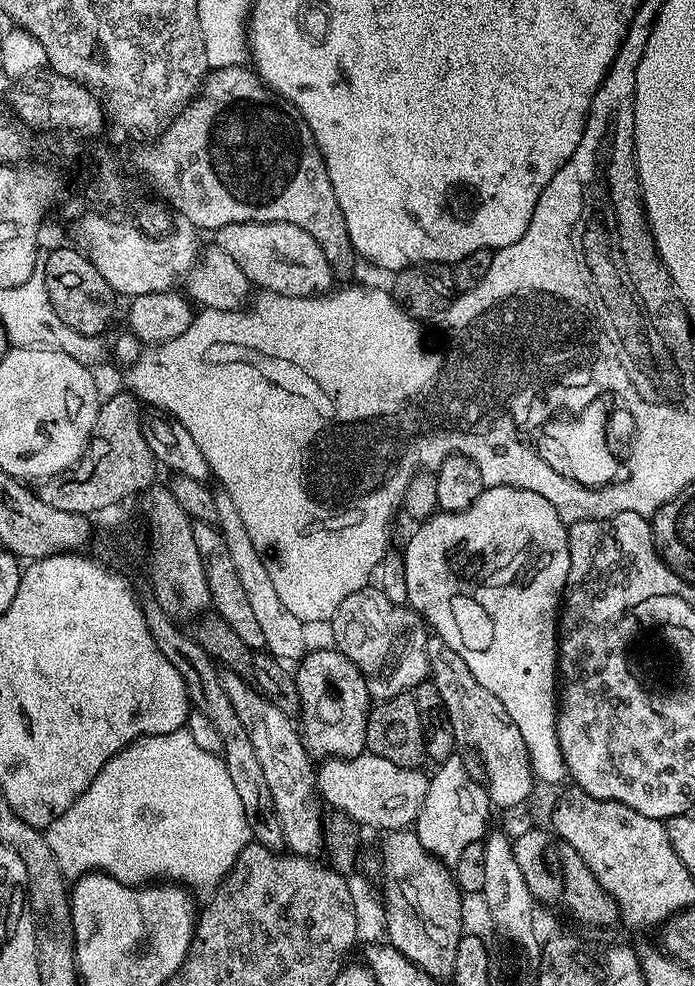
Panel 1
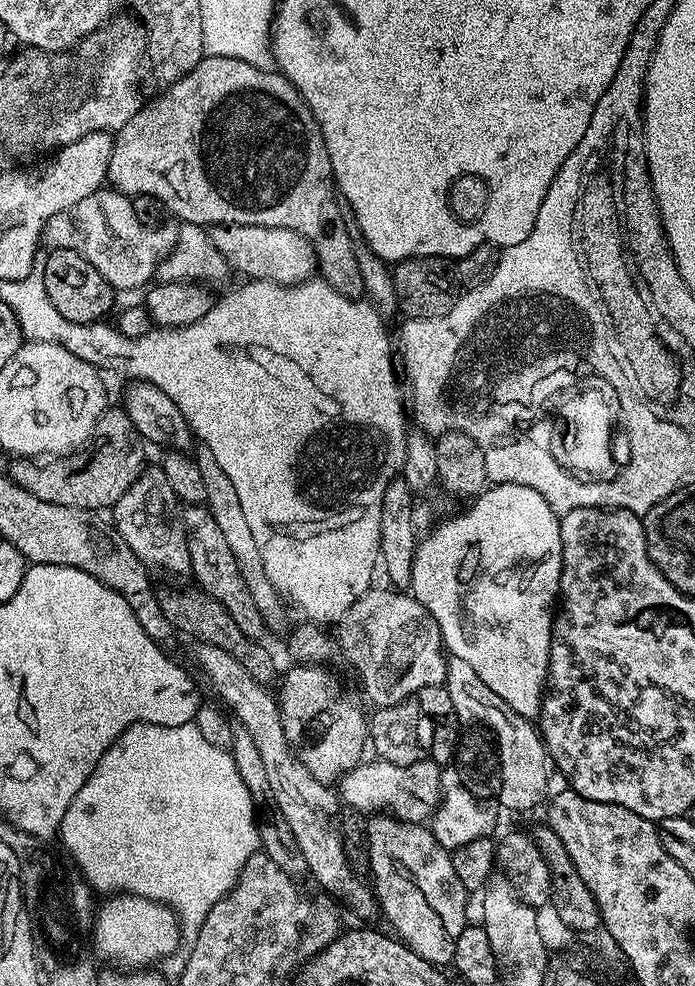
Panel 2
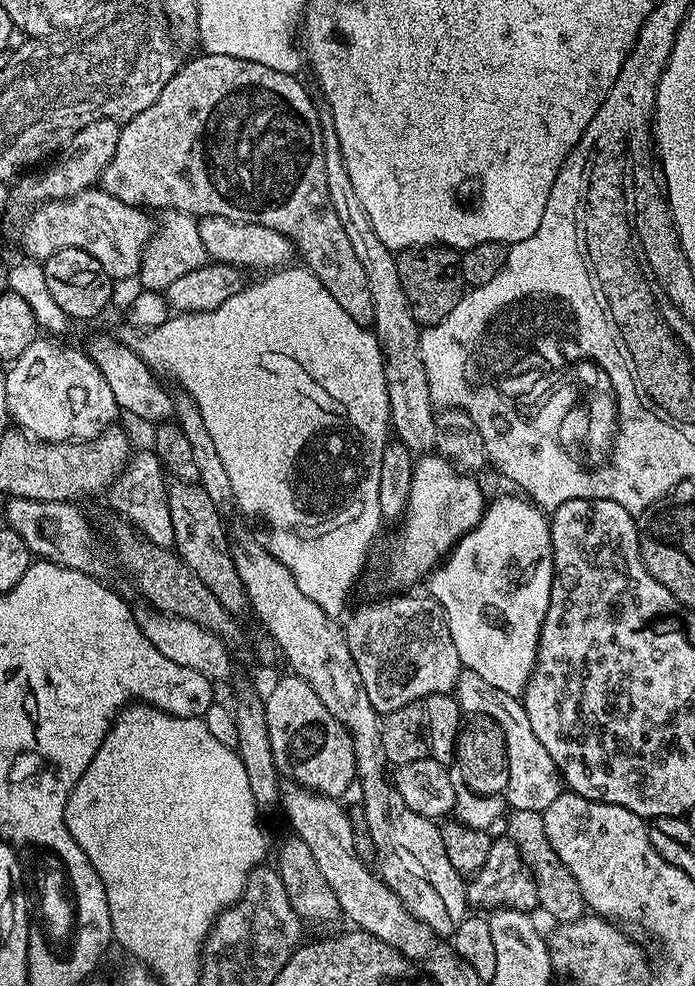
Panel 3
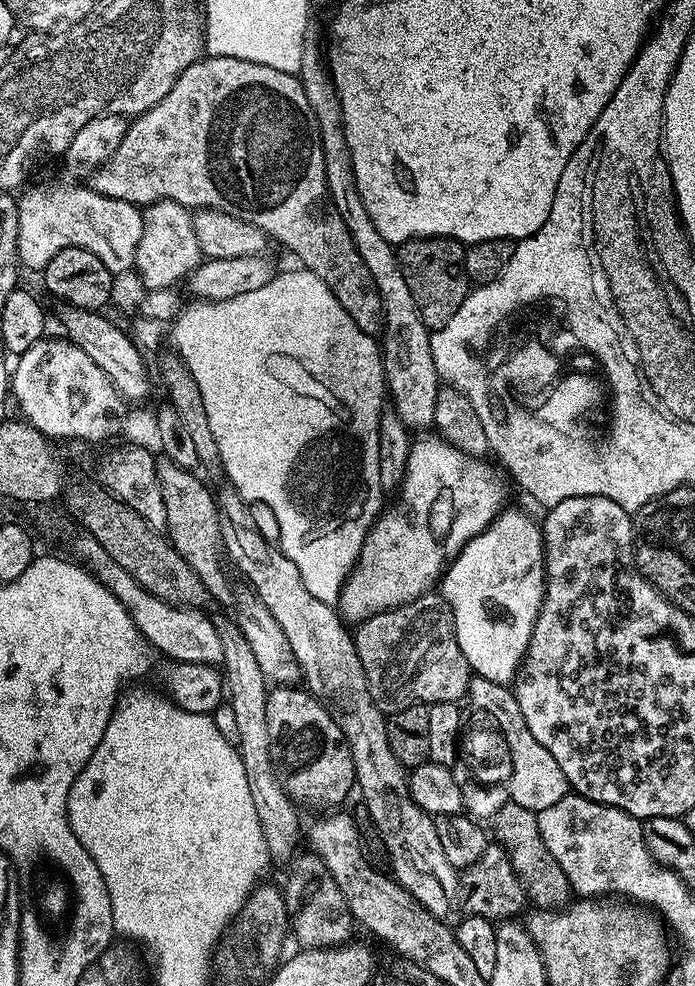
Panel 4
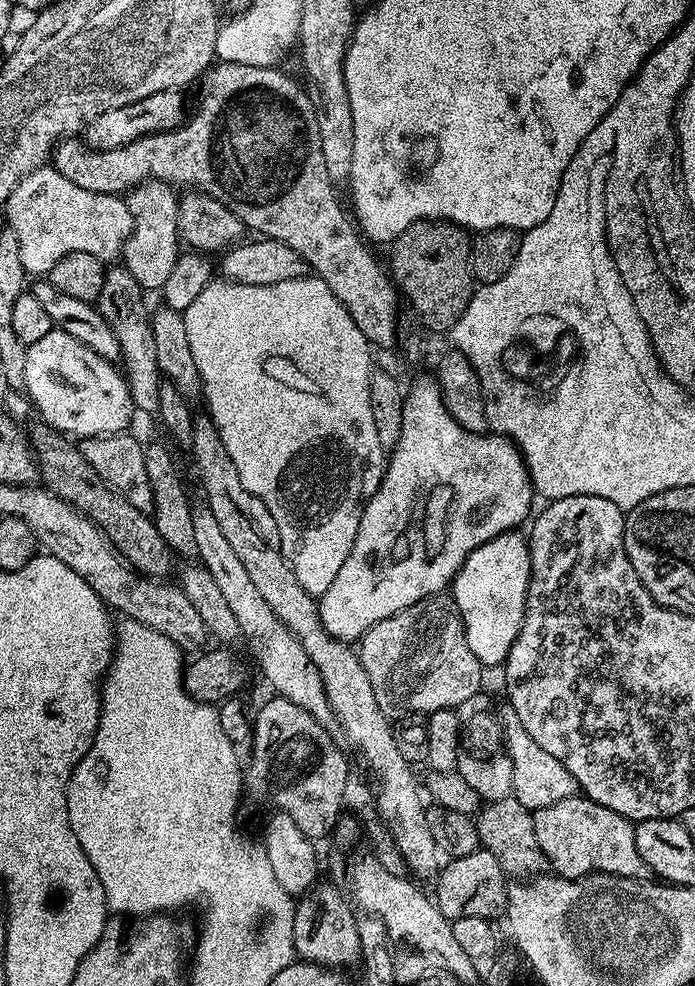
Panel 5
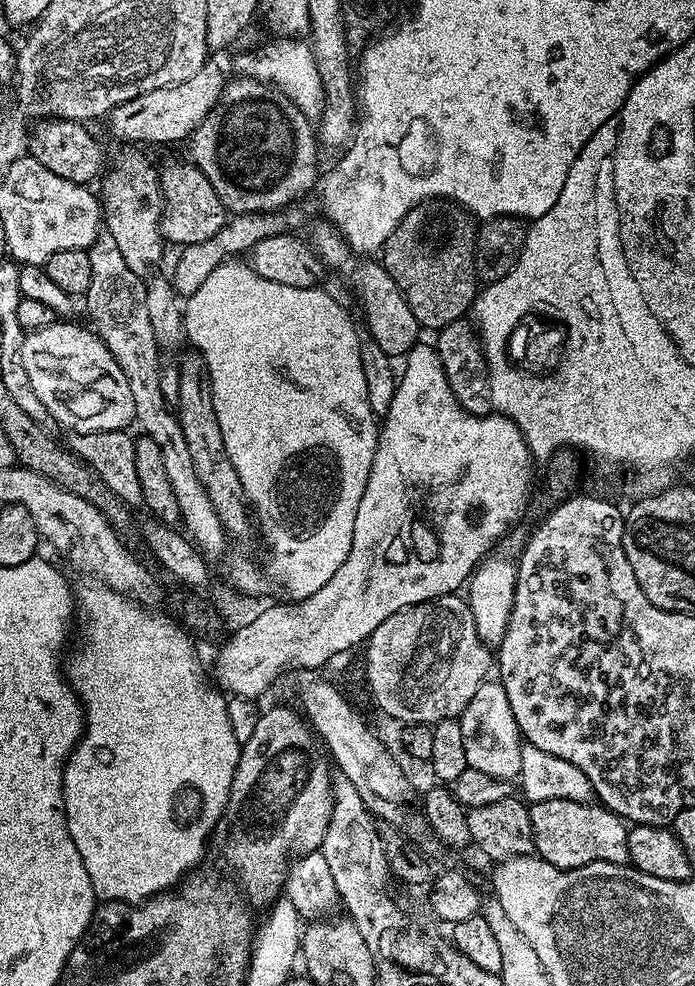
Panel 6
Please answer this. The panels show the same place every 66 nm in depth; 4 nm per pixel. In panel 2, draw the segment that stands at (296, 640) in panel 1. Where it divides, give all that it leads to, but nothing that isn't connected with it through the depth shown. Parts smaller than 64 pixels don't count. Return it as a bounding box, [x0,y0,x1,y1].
[194,447,284,629]

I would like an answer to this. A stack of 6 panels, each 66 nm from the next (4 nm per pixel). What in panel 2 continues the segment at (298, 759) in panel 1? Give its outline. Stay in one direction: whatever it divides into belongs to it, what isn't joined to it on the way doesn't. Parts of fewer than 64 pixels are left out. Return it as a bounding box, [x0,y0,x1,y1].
[196,643,374,916]

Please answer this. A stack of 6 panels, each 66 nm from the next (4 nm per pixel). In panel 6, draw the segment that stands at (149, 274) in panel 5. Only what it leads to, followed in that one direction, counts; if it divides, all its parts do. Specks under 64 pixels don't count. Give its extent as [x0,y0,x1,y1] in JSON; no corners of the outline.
[98,146,166,278]

